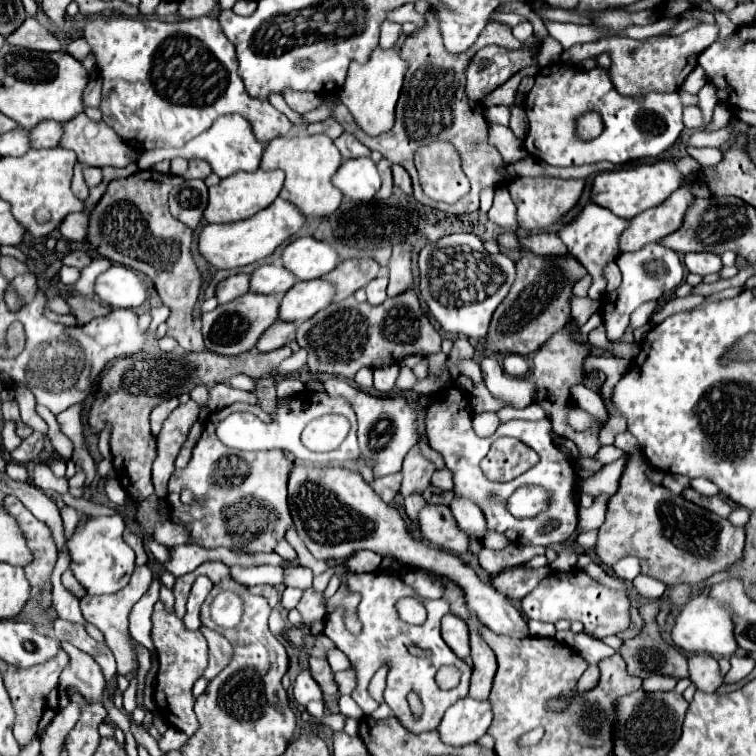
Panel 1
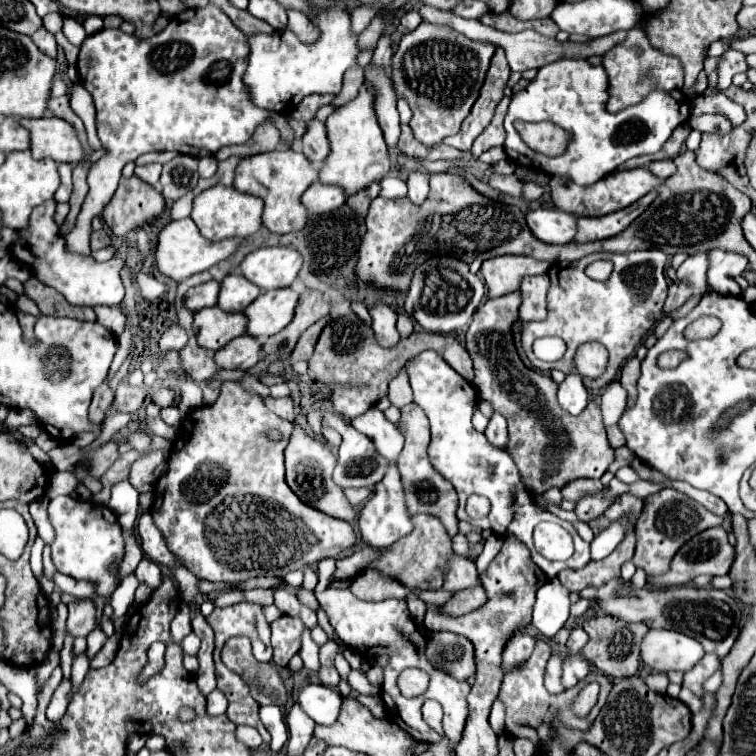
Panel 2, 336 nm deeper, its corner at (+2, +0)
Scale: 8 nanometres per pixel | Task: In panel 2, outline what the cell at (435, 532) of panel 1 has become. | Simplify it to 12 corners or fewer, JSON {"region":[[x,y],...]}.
{"region":[[453,552],[447,560],[443,590],[459,590],[479,582],[475,562]]}

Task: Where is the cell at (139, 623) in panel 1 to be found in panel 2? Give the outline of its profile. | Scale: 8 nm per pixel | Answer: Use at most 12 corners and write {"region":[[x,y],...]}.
{"region":[[143,558],[135,570],[141,584],[157,590],[163,580],[161,568]]}

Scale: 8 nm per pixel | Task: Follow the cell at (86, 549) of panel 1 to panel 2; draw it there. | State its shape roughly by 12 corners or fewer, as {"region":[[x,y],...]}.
{"region":[[71,496],[49,504],[57,570],[111,596],[117,516]]}

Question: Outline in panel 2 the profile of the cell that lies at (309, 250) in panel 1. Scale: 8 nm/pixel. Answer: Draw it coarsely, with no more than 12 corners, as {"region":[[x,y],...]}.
{"region":[[269,246],[247,254],[241,272],[263,290],[291,286],[299,250]]}

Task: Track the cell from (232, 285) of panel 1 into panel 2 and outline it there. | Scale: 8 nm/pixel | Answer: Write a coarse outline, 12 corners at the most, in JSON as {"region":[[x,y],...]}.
{"region":[[199,284],[185,294],[193,312],[215,306],[221,284]]}

